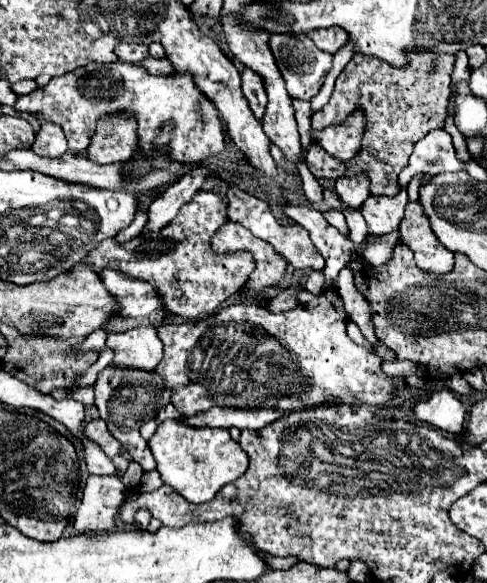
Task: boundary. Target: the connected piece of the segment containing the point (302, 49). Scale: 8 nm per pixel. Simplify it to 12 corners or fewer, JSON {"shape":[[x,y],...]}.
{"shape":[[272,34],[290,98],[312,100],[332,66],[306,34]]}

